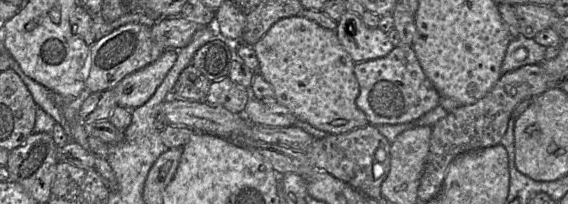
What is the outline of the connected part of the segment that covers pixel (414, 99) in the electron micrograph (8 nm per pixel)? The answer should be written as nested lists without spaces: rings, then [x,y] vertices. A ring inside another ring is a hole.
[[[409,45],[396,46],[382,58],[355,63],[354,74],[360,87],[356,105],[366,114],[371,125],[409,123],[439,105],[441,96],[423,72],[413,48]]]

